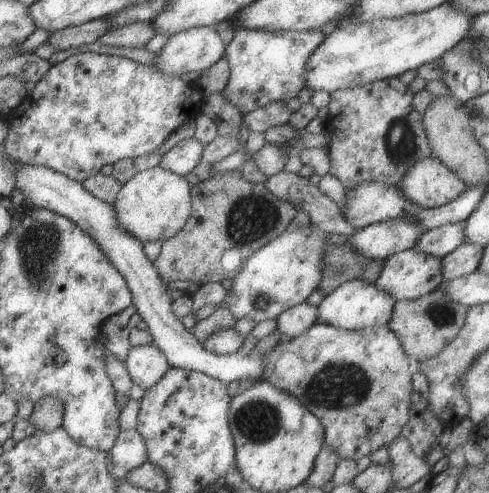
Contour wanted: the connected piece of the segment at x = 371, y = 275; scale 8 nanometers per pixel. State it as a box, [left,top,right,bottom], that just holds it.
[318,243,385,295]

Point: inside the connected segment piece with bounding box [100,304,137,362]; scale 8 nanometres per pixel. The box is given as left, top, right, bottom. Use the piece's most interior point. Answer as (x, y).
(115, 329)

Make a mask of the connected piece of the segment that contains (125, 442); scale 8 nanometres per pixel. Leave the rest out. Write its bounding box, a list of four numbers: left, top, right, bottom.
[110,429,148,472]

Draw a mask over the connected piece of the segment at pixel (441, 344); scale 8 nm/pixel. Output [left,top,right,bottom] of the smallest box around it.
[388,290,468,362]

